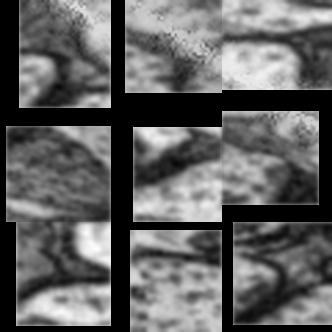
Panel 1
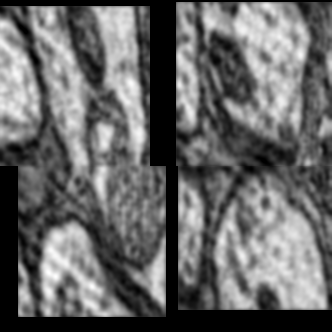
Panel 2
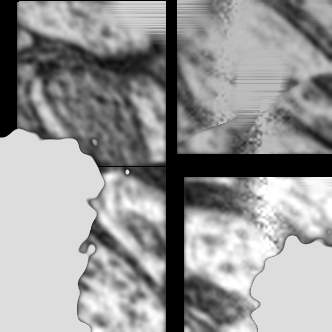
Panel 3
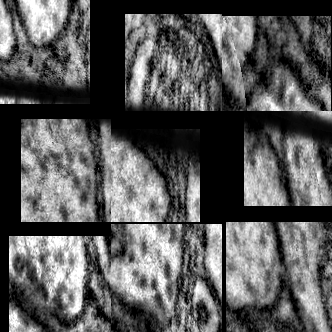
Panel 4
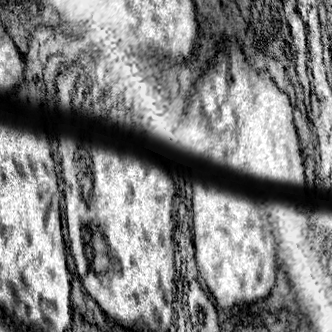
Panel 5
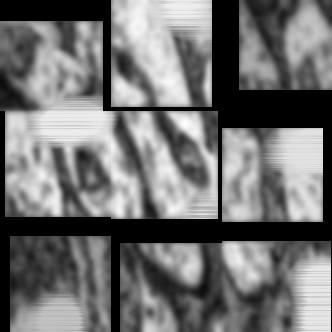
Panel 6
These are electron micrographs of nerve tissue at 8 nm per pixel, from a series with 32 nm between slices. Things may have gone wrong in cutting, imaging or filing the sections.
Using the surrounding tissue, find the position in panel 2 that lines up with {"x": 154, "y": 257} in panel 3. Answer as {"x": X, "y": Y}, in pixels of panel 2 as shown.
{"x": 219, "y": 18}

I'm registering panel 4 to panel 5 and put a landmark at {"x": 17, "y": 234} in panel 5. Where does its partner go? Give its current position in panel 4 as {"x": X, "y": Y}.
{"x": 52, "y": 212}

